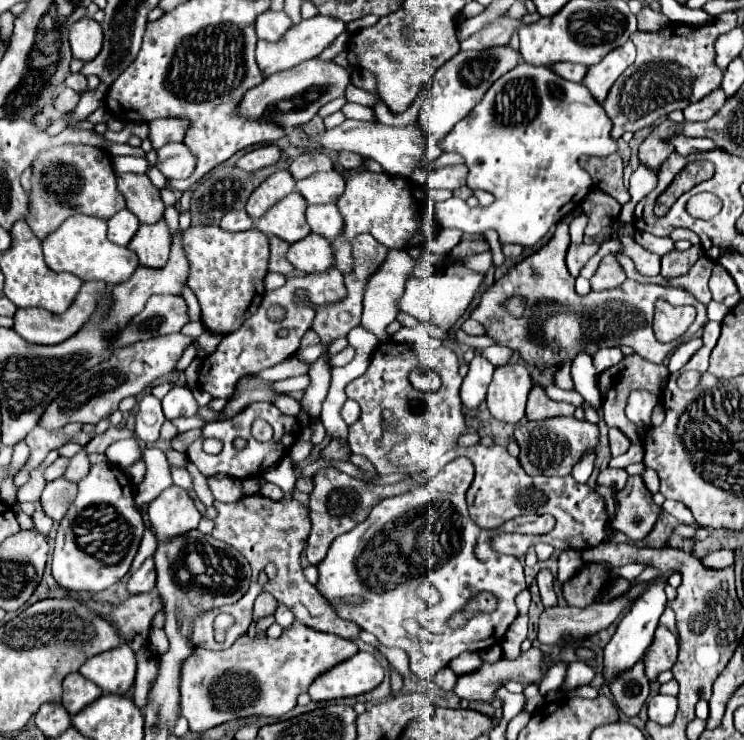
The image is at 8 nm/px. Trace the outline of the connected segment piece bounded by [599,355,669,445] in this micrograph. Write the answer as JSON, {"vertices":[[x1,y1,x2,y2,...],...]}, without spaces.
{"vertices":[[627,355,619,365,603,371,599,375,599,391,601,391,601,399,603,399,603,409,605,409,605,423,607,425,615,425,619,427,633,443,641,445,641,431,637,429,637,425,633,425,627,417,625,417,625,401,631,389,649,389,651,393,659,395,661,387,665,387,665,381,669,377,669,371,665,365,655,365,639,355]]}

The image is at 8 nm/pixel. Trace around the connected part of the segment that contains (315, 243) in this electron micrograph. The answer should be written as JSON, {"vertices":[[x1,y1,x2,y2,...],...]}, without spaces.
{"vertices":[[309,233,305,239,289,247,287,261,303,273,327,271,333,265,333,249,325,237]]}

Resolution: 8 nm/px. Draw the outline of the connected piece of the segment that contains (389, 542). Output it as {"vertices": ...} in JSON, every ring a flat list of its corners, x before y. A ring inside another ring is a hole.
{"vertices":[[457,457,457,459,453,459,451,463,447,463,447,465,441,469,441,473,439,473,437,477,431,477,425,485,419,485,419,487,415,487,415,489,411,489,411,491,407,491,407,493,403,493,403,495,395,495,395,497,383,499,383,501,369,513,369,517,367,517,363,523,359,523,353,531,349,531,349,533,345,533,345,535,339,535,339,537,331,543,327,557,317,565,317,569,319,569,319,585,317,585,317,589,321,591,323,597,327,597,327,599,333,603,333,607,337,609,337,615,339,615,339,617,349,619,349,621,357,623,363,631,373,633,373,635,379,639,379,643,383,643,383,645,387,645,387,647,399,647,399,649,403,649,403,651,407,653,407,657,409,657,409,669,415,673,415,675,412,674,409,677,403,677,404,680,411,679,413,681,413,692,408,693,424,693,427,695,426,681,433,681,435,675,437,675,441,669,445,669,453,657,461,655,463,651,485,651,485,649,489,649,489,647,493,647,493,645,499,645,499,643,503,641,503,637,505,637,509,625,517,619,519,611,517,611,517,605,515,605,515,597,527,587,525,575,523,575,523,563,521,563,517,557,513,557,513,555,499,555,499,553,495,553,495,551,491,549,491,545,489,545,491,537,493,537,495,533,503,533,503,531,507,531,507,533,535,533,535,535,539,535,539,533,549,533,549,531,553,529,553,525,555,525,553,515,521,515,521,517,515,517,515,519,511,519,511,521,505,521,505,525,499,525,497,529,481,529,481,527,475,525,475,521,469,517,469,511,467,511,467,505,465,505,465,491,469,489,471,481,473,481,473,463,471,463,467,457],[423,579,429,579,429,581,439,589,439,593,441,593,441,603,439,603,439,605,431,607,431,605,427,605,423,599,417,597,417,587,423,583],[483,591,495,595,497,607,495,607,491,613,479,611,475,617,471,617,469,621,465,621,465,625,451,629,451,627,449,627,449,619,451,619,455,613,463,611,465,605,469,603,469,599,477,597,477,595,483,593],[353,593,365,597,365,603,363,603,363,605,357,605,357,607,349,607,349,605,339,603,341,597,347,597,347,595,353,595]]}

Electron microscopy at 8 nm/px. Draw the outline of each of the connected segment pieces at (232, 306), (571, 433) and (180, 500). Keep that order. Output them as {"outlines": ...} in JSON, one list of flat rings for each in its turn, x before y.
{"outlines":[[[215,225,197,227,197,239,183,239,183,251,191,265,187,285,199,299,205,327,217,335,237,331,257,311,265,295,263,279,269,261,267,235,257,229,229,233]],[[547,417,545,421,523,421,515,429,515,441,521,447,519,463,531,477,535,475,559,475,571,473,583,451,595,449,599,441,599,427,589,421,577,421,575,417]],[[181,487,165,489,155,501,149,503,149,521,161,541,185,535,197,529,201,513,195,509,189,493]]]}

